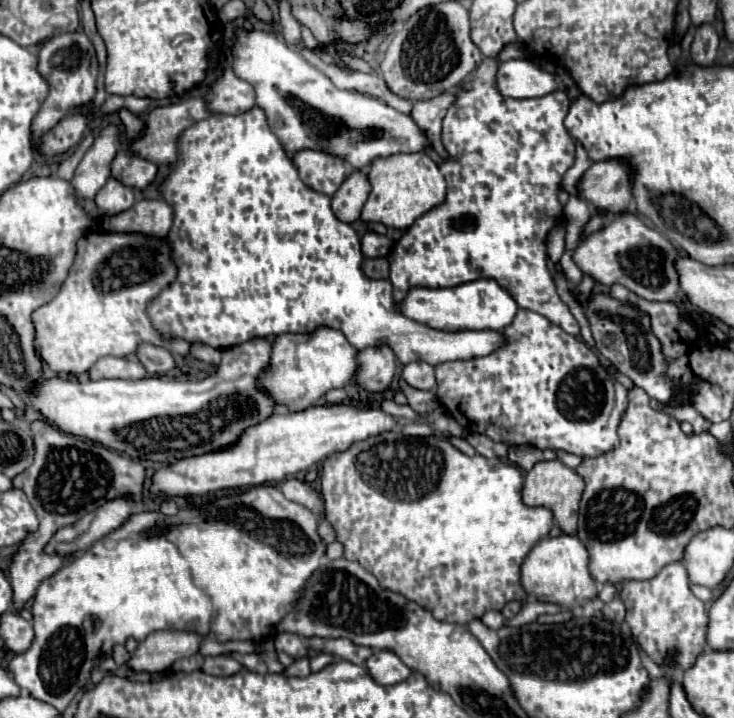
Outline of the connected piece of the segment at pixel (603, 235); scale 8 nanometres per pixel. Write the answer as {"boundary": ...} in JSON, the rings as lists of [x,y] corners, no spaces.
{"boundary":[[[624,212],[618,218],[614,218],[610,224],[600,228],[598,232],[588,234],[586,238],[582,238],[578,242],[578,248],[574,250],[572,258],[574,258],[576,266],[582,270],[582,274],[592,276],[600,284],[606,284],[606,286],[622,284],[644,300],[678,300],[678,274],[674,270],[674,260],[678,258],[678,250],[668,238],[664,238],[660,232],[656,232],[638,214]]]}

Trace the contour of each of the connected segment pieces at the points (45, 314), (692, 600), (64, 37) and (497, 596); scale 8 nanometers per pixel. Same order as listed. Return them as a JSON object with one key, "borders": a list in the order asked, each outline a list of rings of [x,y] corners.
{"borders":[[[[84,234],[62,288],[54,300],[32,314],[36,352],[50,370],[66,374],[88,372],[104,356],[134,354],[140,340],[188,358],[192,346],[184,340],[164,342],[146,316],[146,304],[174,278],[176,266],[170,260],[166,240],[146,238],[142,234]]],[[[682,562],[664,566],[664,570],[650,580],[624,582],[620,598],[626,606],[626,622],[630,624],[634,638],[658,666],[664,666],[670,650],[676,652],[674,660],[678,668],[686,670],[694,664],[706,644],[708,616],[704,602],[690,592],[690,582]]],[[[62,32],[62,34],[56,34],[56,36],[52,36],[52,38],[48,38],[46,42],[40,44],[36,70],[48,82],[50,90],[48,90],[48,96],[46,96],[44,104],[40,106],[38,114],[34,116],[32,126],[30,126],[34,146],[38,144],[38,140],[48,130],[52,130],[74,108],[88,106],[94,100],[96,78],[98,78],[100,66],[96,62],[96,50],[94,50],[92,42],[88,40],[88,36],[84,32]]],[[[390,430],[388,434],[376,434],[376,438],[366,438],[364,442],[356,442],[344,452],[330,454],[322,464],[322,498],[324,498],[324,518],[334,526],[336,540],[344,546],[344,558],[356,560],[368,572],[376,576],[384,590],[392,590],[404,594],[408,600],[414,600],[418,606],[424,606],[434,614],[434,618],[454,624],[468,624],[474,618],[480,618],[488,610],[502,610],[502,606],[510,600],[524,600],[526,594],[520,586],[520,566],[524,556],[530,548],[544,538],[552,528],[552,512],[546,508],[530,508],[522,504],[520,490],[522,490],[522,474],[516,466],[497,460],[497,464],[490,464],[484,456],[466,456],[458,448],[454,448],[448,440],[440,436],[430,438],[412,438],[404,436],[402,432]]]]}

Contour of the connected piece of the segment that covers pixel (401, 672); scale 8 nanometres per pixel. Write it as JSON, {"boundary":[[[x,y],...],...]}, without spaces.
{"boundary":[[[380,650],[380,652],[374,652],[368,660],[366,660],[366,666],[368,666],[368,672],[372,674],[372,678],[376,682],[380,682],[382,686],[388,686],[388,684],[396,684],[396,682],[402,682],[410,676],[410,668],[392,652],[388,650]]]}

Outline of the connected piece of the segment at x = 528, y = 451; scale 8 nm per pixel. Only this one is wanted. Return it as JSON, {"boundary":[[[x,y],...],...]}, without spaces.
{"boundary":[[[512,446],[508,450],[508,460],[512,464],[516,464],[518,468],[522,468],[524,472],[532,470],[532,466],[536,462],[544,462],[544,460],[556,460],[556,452],[554,450],[540,450],[534,446]]]}

